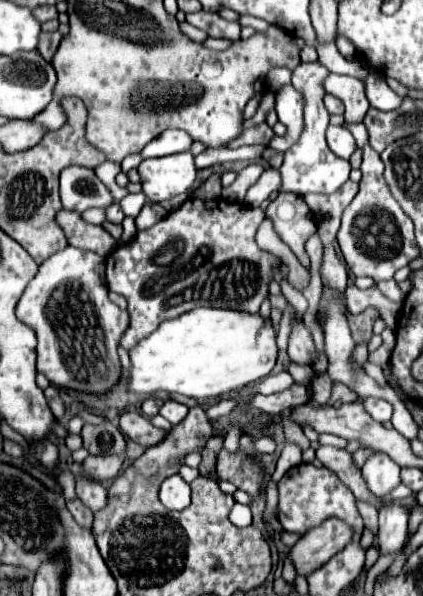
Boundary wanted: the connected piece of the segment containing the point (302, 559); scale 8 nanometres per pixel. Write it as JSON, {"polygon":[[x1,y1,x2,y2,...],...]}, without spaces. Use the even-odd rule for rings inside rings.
{"polygon":[[329,518,305,532,303,538,291,548,289,556,295,564,295,570,307,576,315,568,323,566,329,558,333,558,351,540,353,528,339,518]]}

